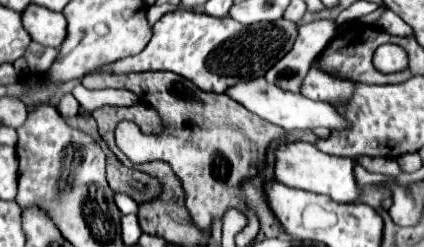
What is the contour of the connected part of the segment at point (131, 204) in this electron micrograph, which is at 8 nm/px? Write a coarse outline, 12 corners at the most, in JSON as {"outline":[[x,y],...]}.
{"outline":[[115,192],[121,214],[137,212],[137,202],[127,194]]}

